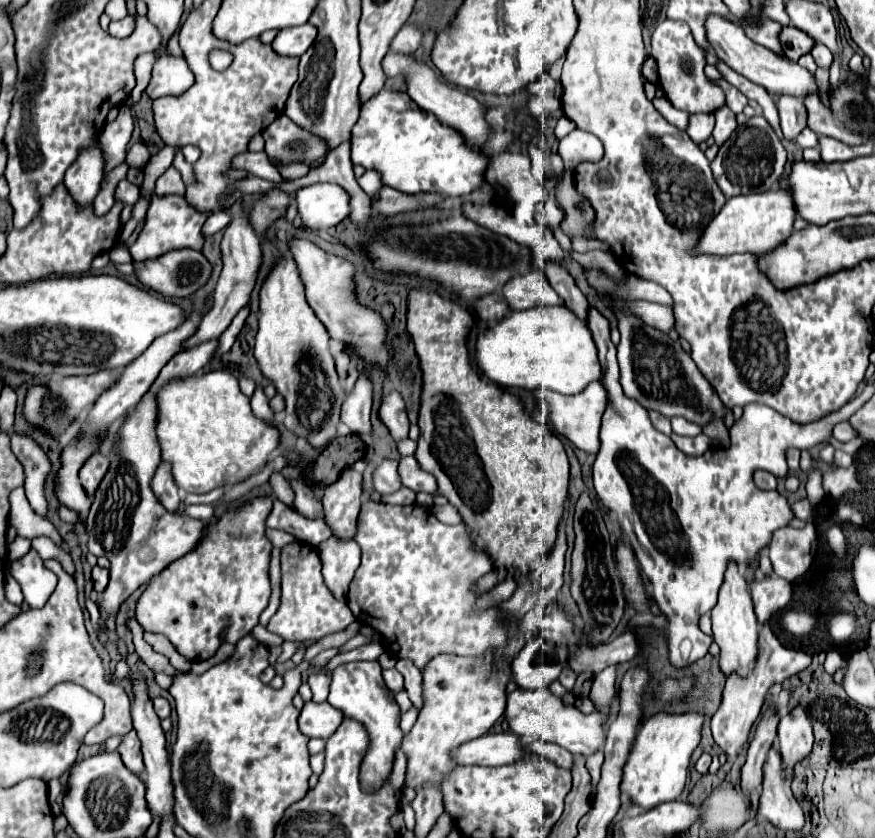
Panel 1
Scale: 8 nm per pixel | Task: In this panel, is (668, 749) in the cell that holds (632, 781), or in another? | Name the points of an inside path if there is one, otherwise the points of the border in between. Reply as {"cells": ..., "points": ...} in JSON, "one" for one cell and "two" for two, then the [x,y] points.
{"cells":"one","points":[[634,761],[654,748]]}

